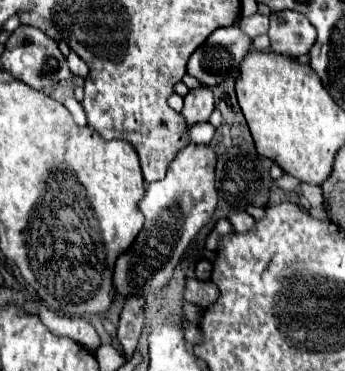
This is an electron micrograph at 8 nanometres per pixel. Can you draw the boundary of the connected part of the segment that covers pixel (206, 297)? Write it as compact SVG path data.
M188 278L186 280L186 290L184 290L184 298L200 308L208 308L216 302L218 298L218 288L212 280L208 282L202 282L202 280L194 280L194 278Z

